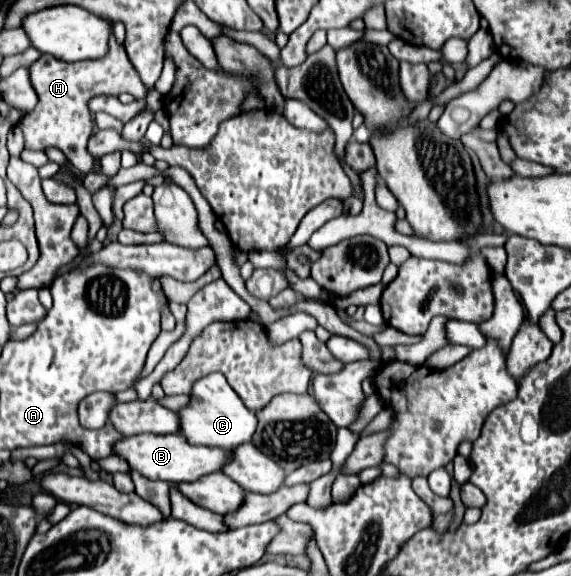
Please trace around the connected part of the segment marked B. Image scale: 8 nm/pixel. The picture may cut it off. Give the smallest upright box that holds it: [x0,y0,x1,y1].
[114,434,230,484]

